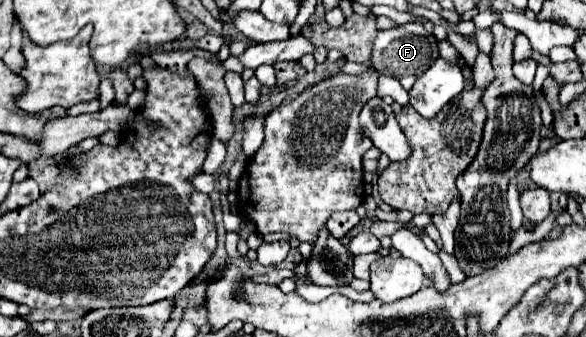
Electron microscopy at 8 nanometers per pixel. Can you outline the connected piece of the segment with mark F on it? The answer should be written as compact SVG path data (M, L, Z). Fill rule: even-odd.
M412 21L406 25L398 25L388 31L380 31L376 35L376 39L372 43L372 55L366 65L376 69L382 75L390 75L390 77L398 79L400 85L406 91L410 91L410 87L418 79L418 75L422 75L422 71L426 71L426 67L430 67L430 63L434 63L434 59L438 59L438 51L432 51L432 43L436 45L438 41L432 33L428 33L424 29L422 23Z

